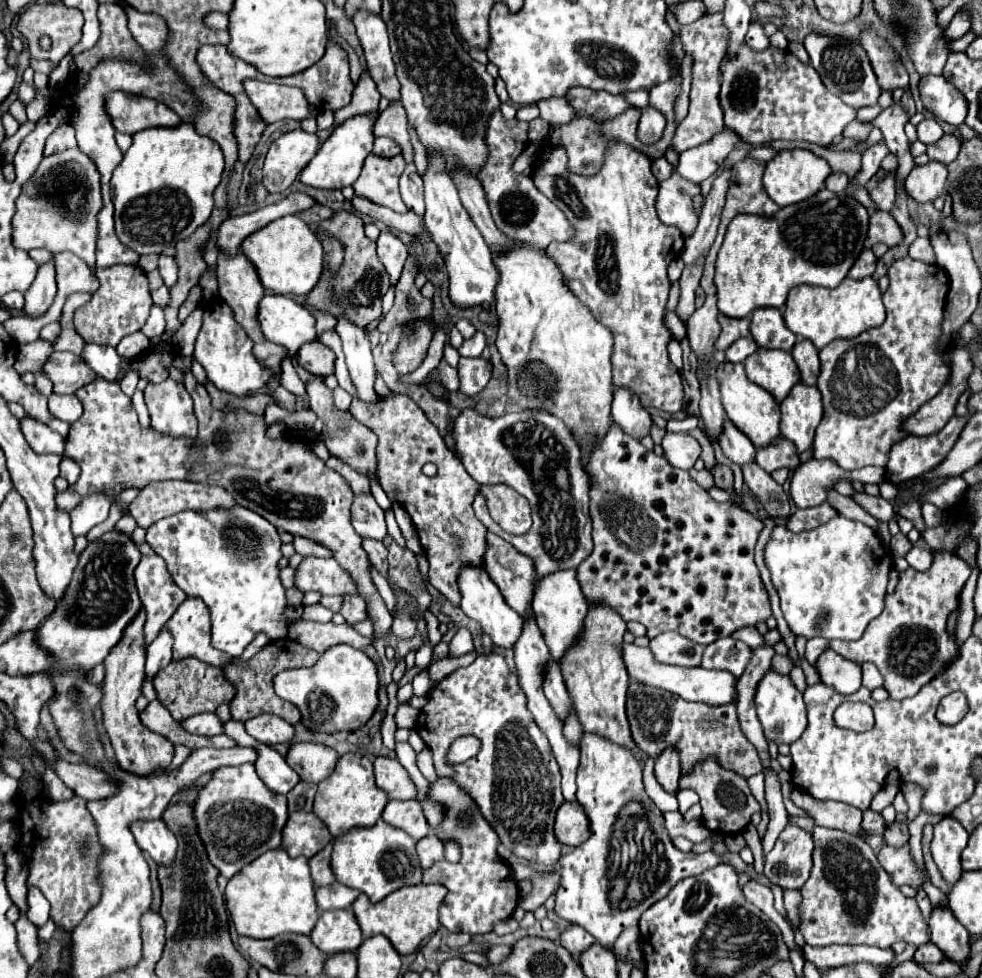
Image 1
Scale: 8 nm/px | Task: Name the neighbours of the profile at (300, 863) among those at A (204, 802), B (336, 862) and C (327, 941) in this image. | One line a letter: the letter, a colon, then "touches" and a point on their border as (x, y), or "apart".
A: touches (253, 860)
B: apart
C: touches (315, 924)

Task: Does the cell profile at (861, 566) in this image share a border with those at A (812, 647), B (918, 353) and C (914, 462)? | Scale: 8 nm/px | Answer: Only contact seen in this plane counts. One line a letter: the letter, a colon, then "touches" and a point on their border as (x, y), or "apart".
A: touches (819, 636)
B: apart
C: apart

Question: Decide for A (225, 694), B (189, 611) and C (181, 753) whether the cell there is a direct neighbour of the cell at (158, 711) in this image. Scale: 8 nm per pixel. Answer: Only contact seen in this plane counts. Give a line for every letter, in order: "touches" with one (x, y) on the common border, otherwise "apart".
A: touches (167, 710)
B: apart
C: touches (184, 745)

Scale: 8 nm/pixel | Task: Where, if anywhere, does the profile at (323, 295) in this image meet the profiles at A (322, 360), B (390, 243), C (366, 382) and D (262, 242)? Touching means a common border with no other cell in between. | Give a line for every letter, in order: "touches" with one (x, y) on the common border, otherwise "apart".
A: apart
B: touches (382, 264)
C: touches (350, 322)
D: touches (316, 282)

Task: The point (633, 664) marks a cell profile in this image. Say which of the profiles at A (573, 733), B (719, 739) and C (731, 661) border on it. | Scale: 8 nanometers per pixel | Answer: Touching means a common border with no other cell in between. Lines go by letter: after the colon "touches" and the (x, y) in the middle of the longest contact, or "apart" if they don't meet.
A: apart
B: touches (679, 696)
C: touches (720, 669)

